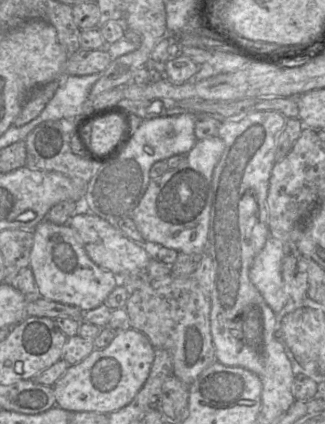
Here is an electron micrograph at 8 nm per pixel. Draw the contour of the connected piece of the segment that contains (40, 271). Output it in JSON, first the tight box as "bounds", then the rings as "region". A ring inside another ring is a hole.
{"bounds":[29,219,120,310],"region":[[[43,219],[34,228],[29,267],[33,272],[37,294],[45,299],[92,310],[106,302],[108,295],[120,283],[112,272],[96,265],[87,255],[74,230],[68,225],[56,225]]]}

